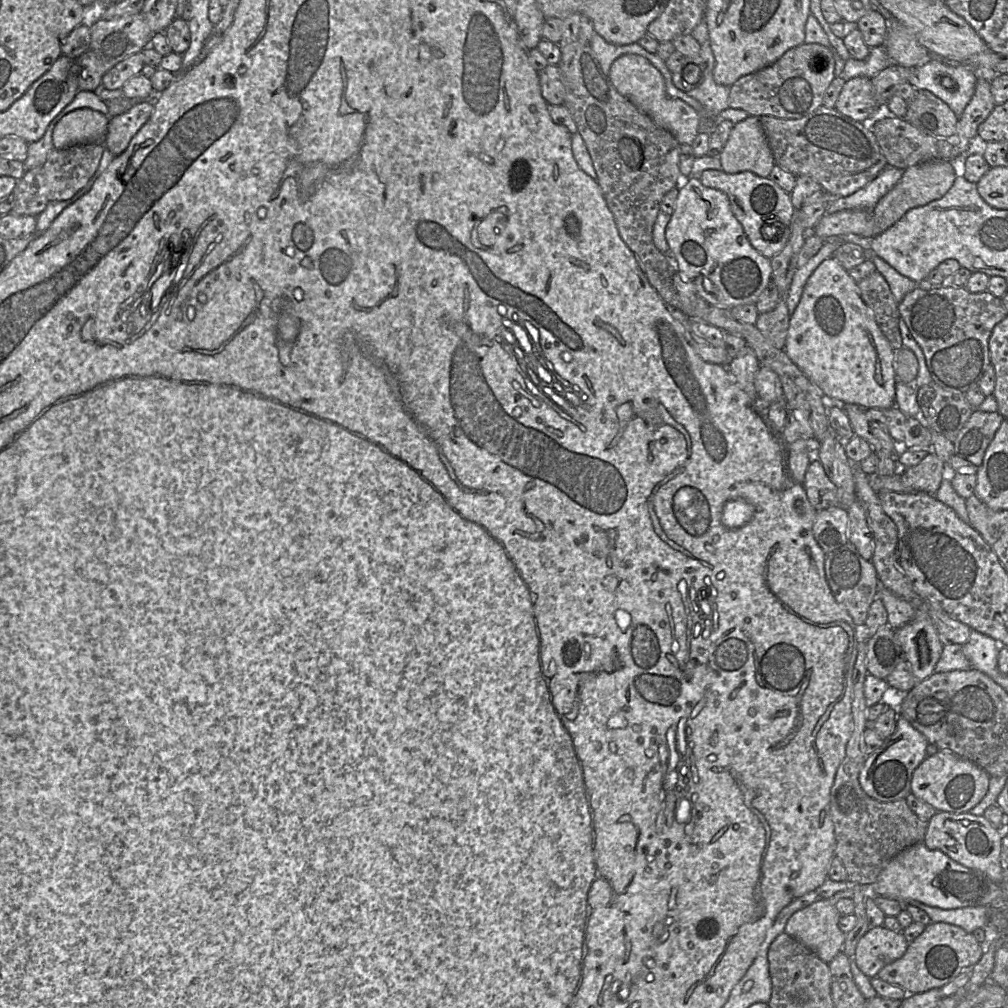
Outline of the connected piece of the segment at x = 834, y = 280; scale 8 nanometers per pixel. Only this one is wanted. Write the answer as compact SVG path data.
M834 257L823 260L808 278L801 299L790 316L785 352L822 394L839 404L877 409L895 406L894 349L861 298L857 282Z

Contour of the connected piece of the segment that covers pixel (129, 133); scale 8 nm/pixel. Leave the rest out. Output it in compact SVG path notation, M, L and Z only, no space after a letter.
M143 100L128 111L109 117L104 147L114 156L123 153L132 138L149 120L155 107L155 101Z

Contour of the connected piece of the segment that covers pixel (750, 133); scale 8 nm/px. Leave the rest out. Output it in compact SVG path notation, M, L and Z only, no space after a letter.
M749 115L734 124L719 159L726 173L751 171L761 177L769 176L776 164L759 117Z

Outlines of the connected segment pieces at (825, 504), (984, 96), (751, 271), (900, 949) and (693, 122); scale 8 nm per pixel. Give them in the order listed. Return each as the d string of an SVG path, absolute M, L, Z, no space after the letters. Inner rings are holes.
M818 459L810 462L802 485L816 511L839 506L839 491Z
M978 78L975 92L958 118L956 132L946 138L957 148L959 156L953 160L956 177L963 175L963 161L971 140L978 135L979 125L989 116L996 106L990 88L990 81Z
M699 176L686 177L680 182L675 186L679 194L665 233L674 267L694 284L700 297L711 305L731 309L737 305L755 304L772 280L770 259L751 245L724 192L704 186Z
M872 927L859 940L854 960L866 976L877 977L883 967L904 955L908 945L901 931Z
M624 54L611 65L608 74L616 90L647 114L658 126L671 132L680 144L692 144L700 132L700 115L686 102L667 94L661 73L644 57Z

